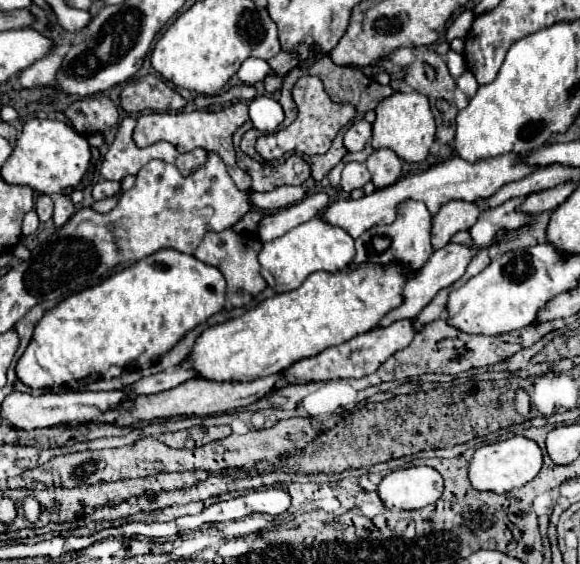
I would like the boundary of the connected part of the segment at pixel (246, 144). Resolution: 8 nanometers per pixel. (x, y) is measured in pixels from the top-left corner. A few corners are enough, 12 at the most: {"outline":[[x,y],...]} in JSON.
{"outline":[[252,128],[244,134],[241,150],[259,162],[263,160],[255,150],[256,140],[264,133]]}

